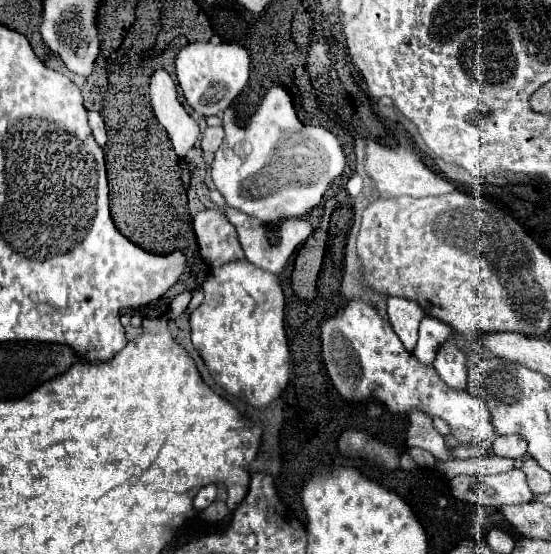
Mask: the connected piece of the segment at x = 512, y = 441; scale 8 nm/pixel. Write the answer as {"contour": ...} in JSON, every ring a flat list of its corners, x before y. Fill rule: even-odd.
{"contour":[[498,436,492,444,492,450,496,456,518,460,526,454,526,440,522,440,522,436]]}

